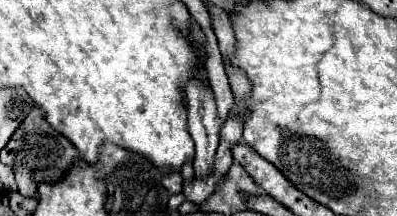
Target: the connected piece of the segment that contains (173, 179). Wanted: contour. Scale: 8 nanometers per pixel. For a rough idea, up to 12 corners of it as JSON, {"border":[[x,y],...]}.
{"border":[[169,173],[163,177],[163,185],[169,195],[181,193],[181,173]]}

